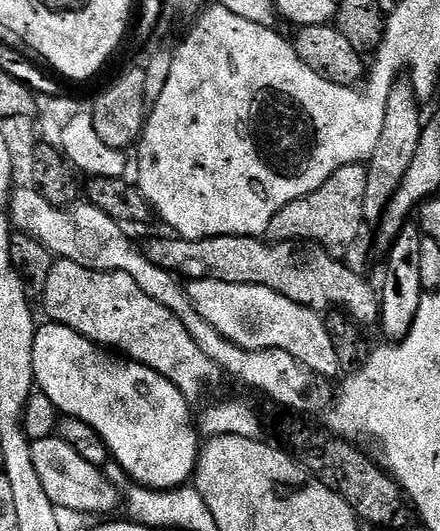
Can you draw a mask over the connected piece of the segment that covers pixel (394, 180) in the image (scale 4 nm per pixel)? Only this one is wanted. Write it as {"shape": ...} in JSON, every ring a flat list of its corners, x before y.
{"shape":[[398,82,390,90,390,98,386,102,386,122,382,122,378,146,374,146,372,155,366,161,366,195,362,198,365,225,379,225,381,218,384,217,384,211,388,209,388,203,402,186,402,178,406,178,406,170,410,170,410,162,414,162,422,131,420,108,421,101,417,100,411,83]]}

